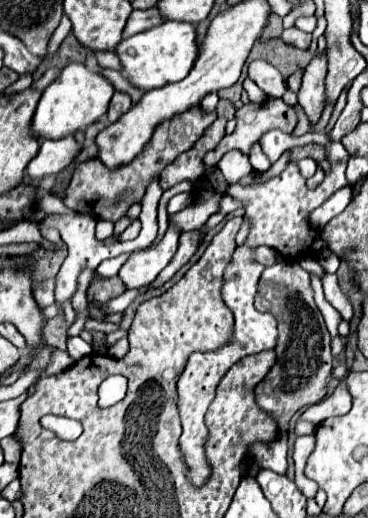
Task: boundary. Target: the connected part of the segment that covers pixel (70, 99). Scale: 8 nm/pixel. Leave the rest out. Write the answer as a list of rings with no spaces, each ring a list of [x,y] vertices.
[[[83,63],[67,65],[39,99],[31,125],[33,135],[37,135],[39,139],[61,139],[65,135],[73,135],[79,129],[87,129],[101,115],[107,113],[113,93],[113,85],[101,73],[89,71]]]

